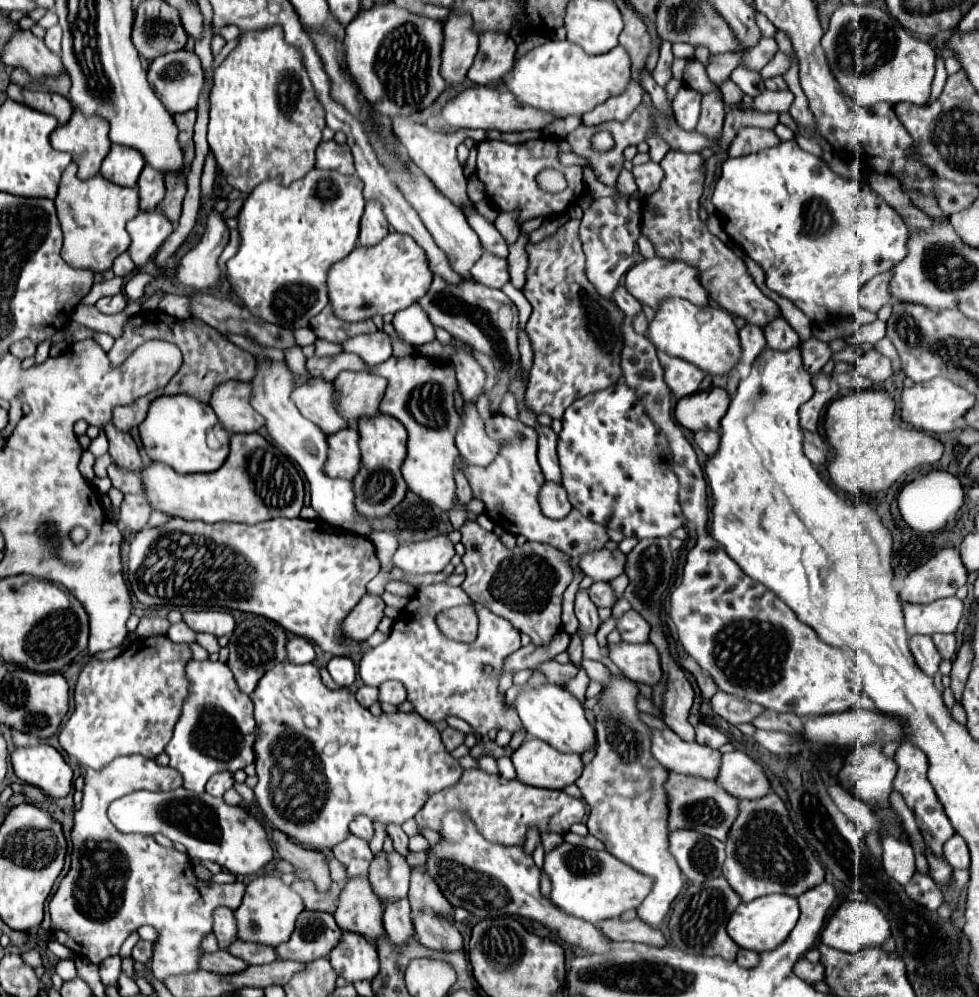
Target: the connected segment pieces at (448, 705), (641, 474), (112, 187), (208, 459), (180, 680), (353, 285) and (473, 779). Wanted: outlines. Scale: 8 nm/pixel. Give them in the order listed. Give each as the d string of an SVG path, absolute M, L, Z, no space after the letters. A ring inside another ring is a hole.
M441 582L441 584L423 586L409 600L409 604L395 618L389 638L383 644L379 644L363 654L361 664L359 664L359 676L367 686L381 686L385 680L399 680L407 688L407 700L413 704L415 712L419 716L423 716L427 722L439 722L439 720L445 720L447 716L459 716L465 722L469 722L473 726L473 730L481 736L487 734L491 728L515 732L521 728L521 720L515 714L515 710L507 710L503 706L503 694L497 692L497 680L491 680L491 674L485 674L483 668L487 664L493 668L499 668L499 664L503 664L505 656L515 652L515 648L519 648L519 646L521 646L519 632L511 626L509 620L503 620L501 616L495 616L481 604L471 602L469 596L461 588L453 588L453 586L447 586ZM463 604L471 604L479 616L479 634L477 634L475 642L469 642L469 644L449 640L437 626L437 614L441 610L453 608L453 606L463 606Z
M625 382L583 396L565 410L557 454L563 472L561 484L569 494L569 502L589 520L637 540L669 538L685 524L685 516L679 506L679 478L673 470L669 440L665 432L661 432L661 428L647 416L637 392Z
M71 162L69 168L63 172L59 194L55 198L55 206L63 230L61 256L73 268L85 266L91 268L93 272L105 272L107 268L113 266L113 260L119 254L123 254L131 244L125 224L127 220L139 214L139 192L137 188L119 186L103 178L101 174L89 180L79 180L75 172L77 166Z
M191 394L159 396L153 400L145 422L139 426L139 436L151 460L163 462L179 474L219 470L227 460L231 438L229 430L213 412L211 404L205 404Z
M167 636L137 638L131 646L113 660L91 658L77 676L73 702L75 708L69 718L61 724L59 744L71 760L79 766L93 770L105 768L117 756L141 754L145 758L157 758L165 744L171 740L175 722L181 716L181 702L187 696L187 680L183 676L185 664L191 660L191 650L187 644L175 644Z
M393 232L375 246L357 246L347 258L329 268L329 306L343 322L361 322L395 314L415 304L429 290L431 280L433 272L429 270L423 248L411 236Z
M479 768L465 770L463 778L455 784L449 786L437 794L433 794L425 808L421 808L419 816L415 816L417 824L421 828L433 828L439 830L441 816L443 812L449 810L467 810L471 818L475 818L475 824L479 832L499 844L523 844L525 842L525 832L529 826L535 826L540 833L554 832L567 834L569 828L575 822L581 822L585 816L585 804L583 800L567 796L563 790L550 790L545 788L535 788L519 782L519 780L505 780L501 776L489 776L487 772Z

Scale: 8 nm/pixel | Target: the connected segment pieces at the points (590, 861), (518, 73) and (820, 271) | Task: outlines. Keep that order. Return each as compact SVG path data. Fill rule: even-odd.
M563 842L545 854L543 872L551 880L551 902L561 912L591 924L621 916L621 912L637 908L647 896L647 890L651 890L651 880L647 880L647 876L639 876L639 872L633 868L619 864L619 860L615 860L615 856L609 852L597 852L573 846L569 842Z
M547 40L517 58L513 70L503 78L503 86L521 104L549 112L555 118L567 118L571 114L583 116L607 98L621 94L629 80L631 60L623 46L601 56L589 56L569 40Z
M795 140L779 142L777 146L759 150L759 152L755 152L755 154L747 154L747 156L739 156L739 158L727 158L725 164L723 164L721 178L719 178L717 184L715 184L715 192L713 192L711 202L713 202L713 206L715 206L715 210L717 210L719 218L721 218L721 224L723 224L723 228L725 228L725 232L727 232L737 244L741 244L741 246L745 248L747 256L749 256L753 262L757 262L757 264L763 268L765 278L767 278L767 280L765 280L767 286L769 286L773 292L789 298L795 306L799 306L799 308L805 312L805 316L809 316L809 320L811 320L813 324L821 324L821 322L833 320L833 318L837 316L837 308L839 308L839 300L841 300L841 288L845 290L845 286L853 284L855 290L861 290L861 286L863 286L867 280L871 280L871 278L873 278L875 274L879 274L879 272L891 270L891 268L893 268L895 264L899 264L899 260L903 260L903 256L907 254L905 242L907 242L909 230L907 230L903 218L895 212L895 208L891 208L881 196L875 196L875 192L873 192L867 184L861 186L861 184L853 182L853 180L847 178L847 176L835 174L835 172L827 166L825 160L821 160L821 158L817 158L817 156L801 150Z

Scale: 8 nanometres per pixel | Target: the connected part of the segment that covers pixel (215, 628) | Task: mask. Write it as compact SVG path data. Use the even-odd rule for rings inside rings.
M211 610L211 612L187 612L183 614L185 624L195 630L195 632L209 632L215 636L227 636L233 632L235 628L235 618L229 612L219 612L219 610Z

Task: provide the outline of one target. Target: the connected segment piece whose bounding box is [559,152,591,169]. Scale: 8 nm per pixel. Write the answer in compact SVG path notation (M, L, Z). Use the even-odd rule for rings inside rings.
M560 152L559 159L561 160L561 163L565 166L577 164L591 169L591 165L587 159L579 157L573 153Z

